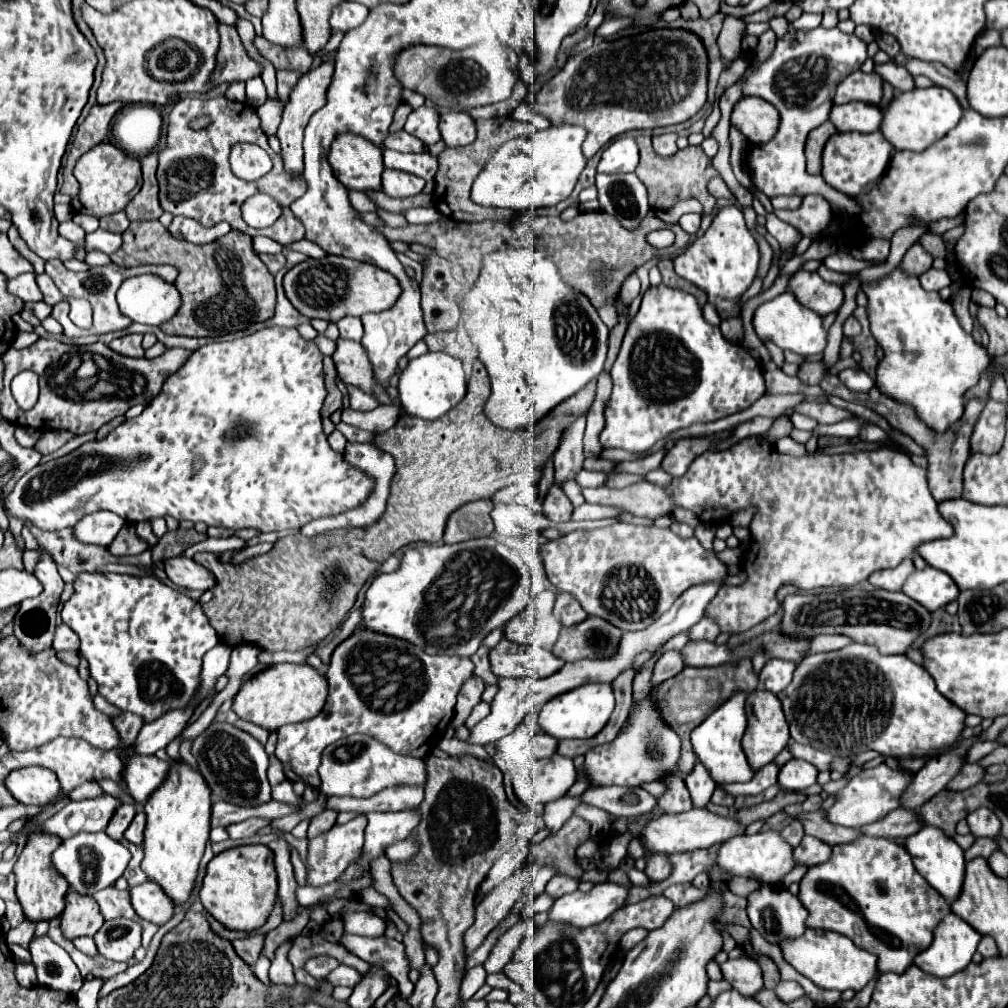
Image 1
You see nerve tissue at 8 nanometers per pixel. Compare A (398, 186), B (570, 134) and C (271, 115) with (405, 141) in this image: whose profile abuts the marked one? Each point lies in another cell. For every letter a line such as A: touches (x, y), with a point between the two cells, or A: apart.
A: apart
B: apart
C: apart

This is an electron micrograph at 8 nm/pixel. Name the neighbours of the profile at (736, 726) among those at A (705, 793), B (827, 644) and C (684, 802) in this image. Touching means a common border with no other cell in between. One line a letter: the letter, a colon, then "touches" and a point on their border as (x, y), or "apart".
A: touches (708, 771)
B: apart
C: apart

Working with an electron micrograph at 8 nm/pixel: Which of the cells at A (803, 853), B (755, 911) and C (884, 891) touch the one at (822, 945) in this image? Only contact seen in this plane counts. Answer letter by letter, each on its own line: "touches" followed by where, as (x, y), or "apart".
A: apart
B: touches (793, 938)
C: touches (852, 941)

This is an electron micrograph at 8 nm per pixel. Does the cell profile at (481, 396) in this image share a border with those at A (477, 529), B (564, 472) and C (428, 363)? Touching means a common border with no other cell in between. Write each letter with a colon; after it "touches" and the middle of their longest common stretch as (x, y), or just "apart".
A: touches (461, 506)
B: touches (565, 429)
C: touches (440, 416)

